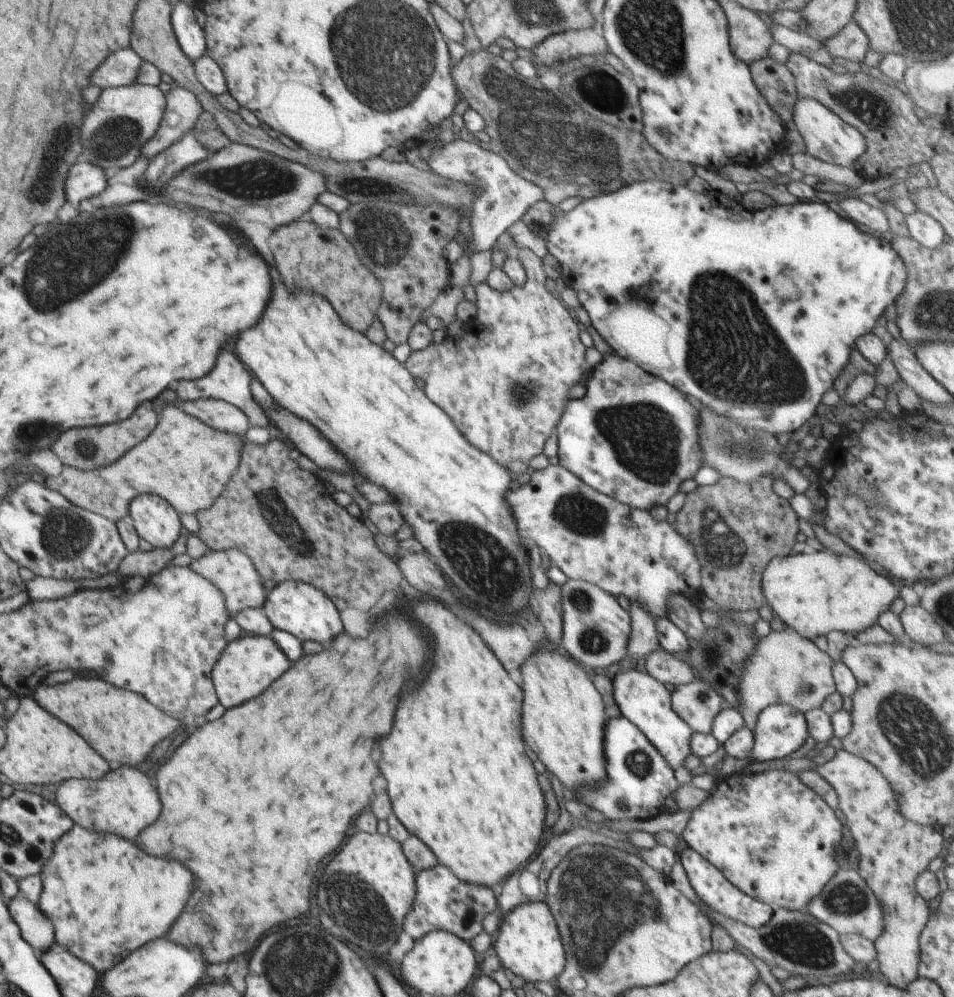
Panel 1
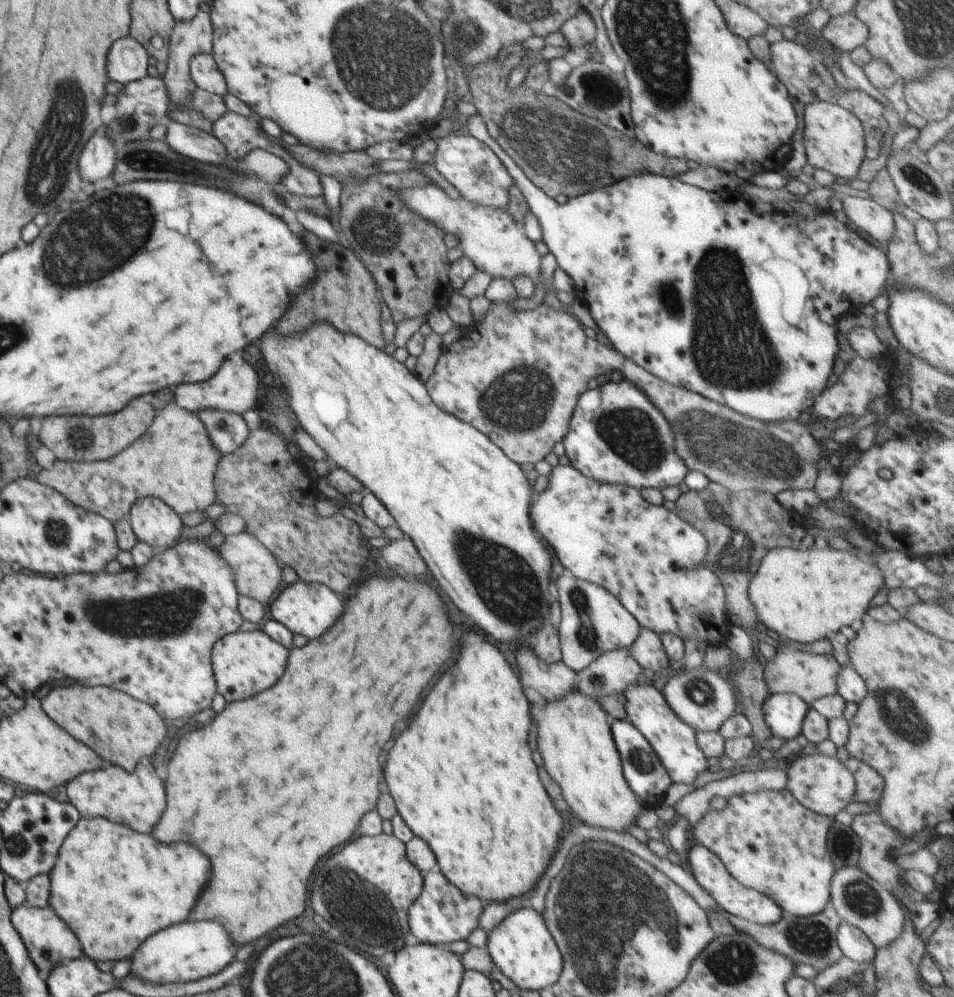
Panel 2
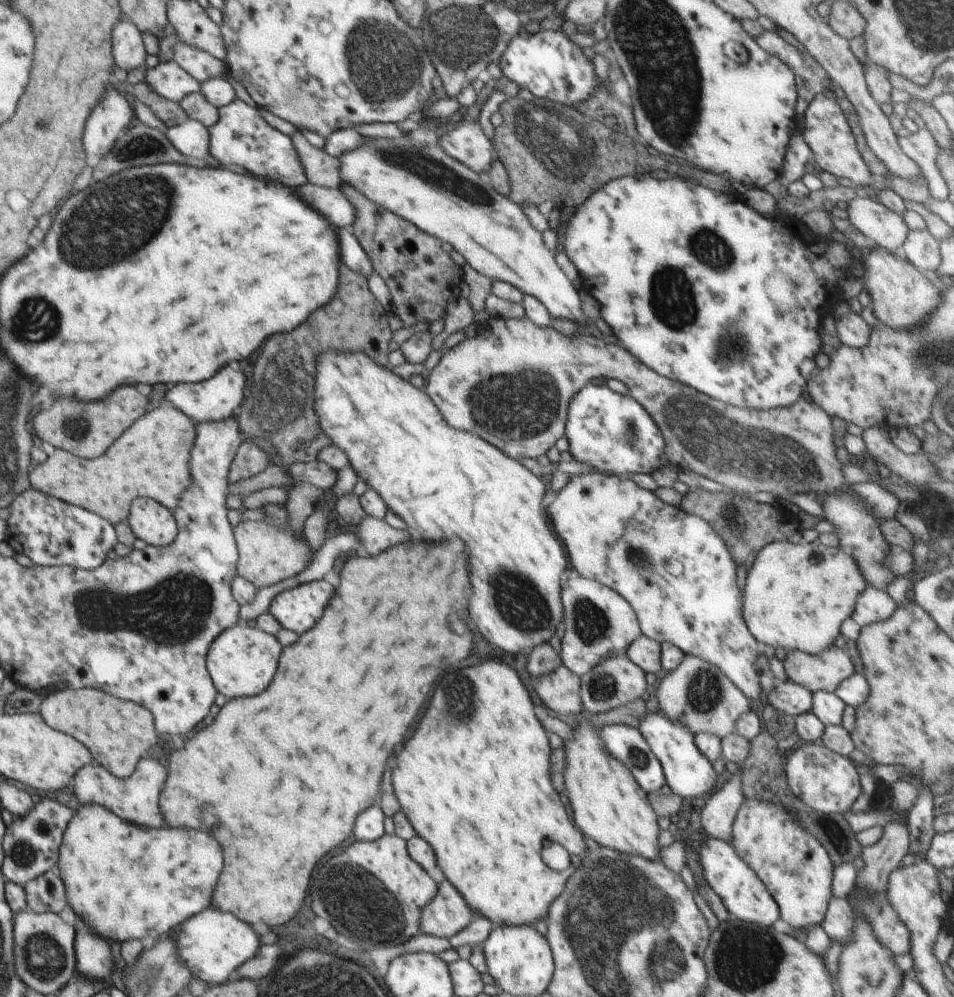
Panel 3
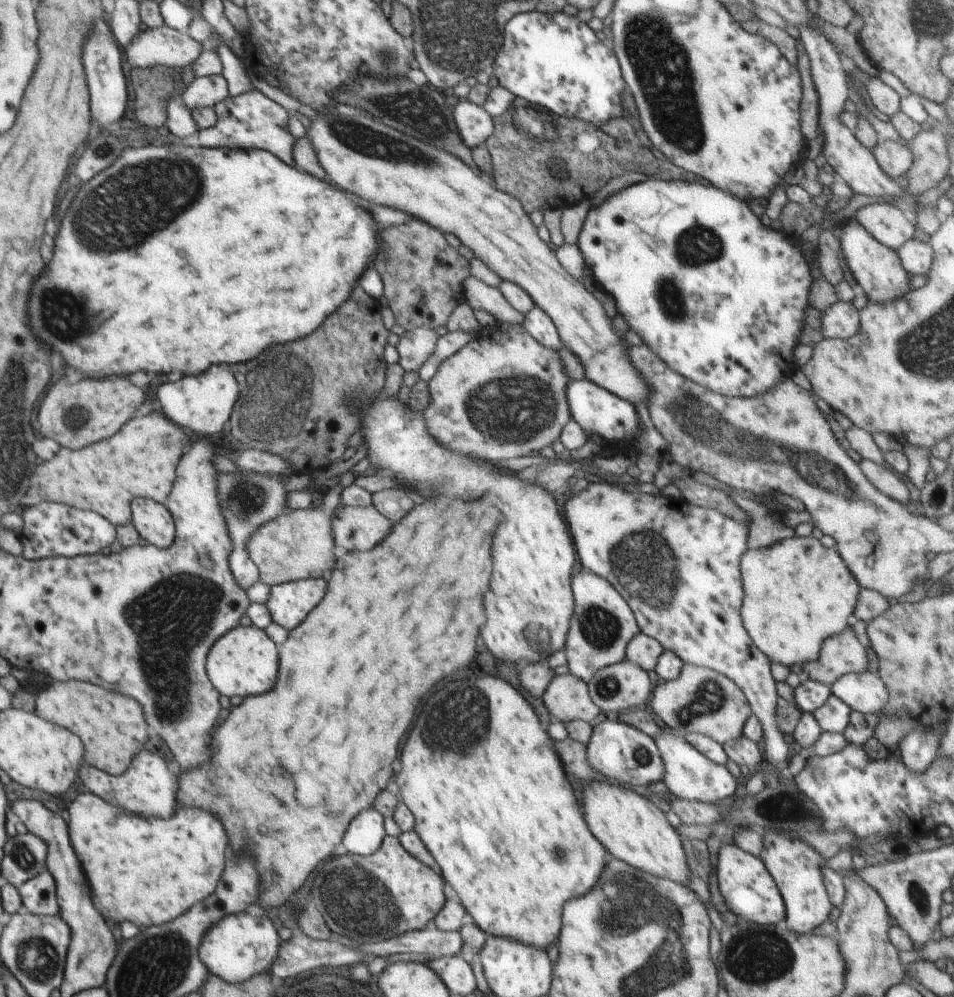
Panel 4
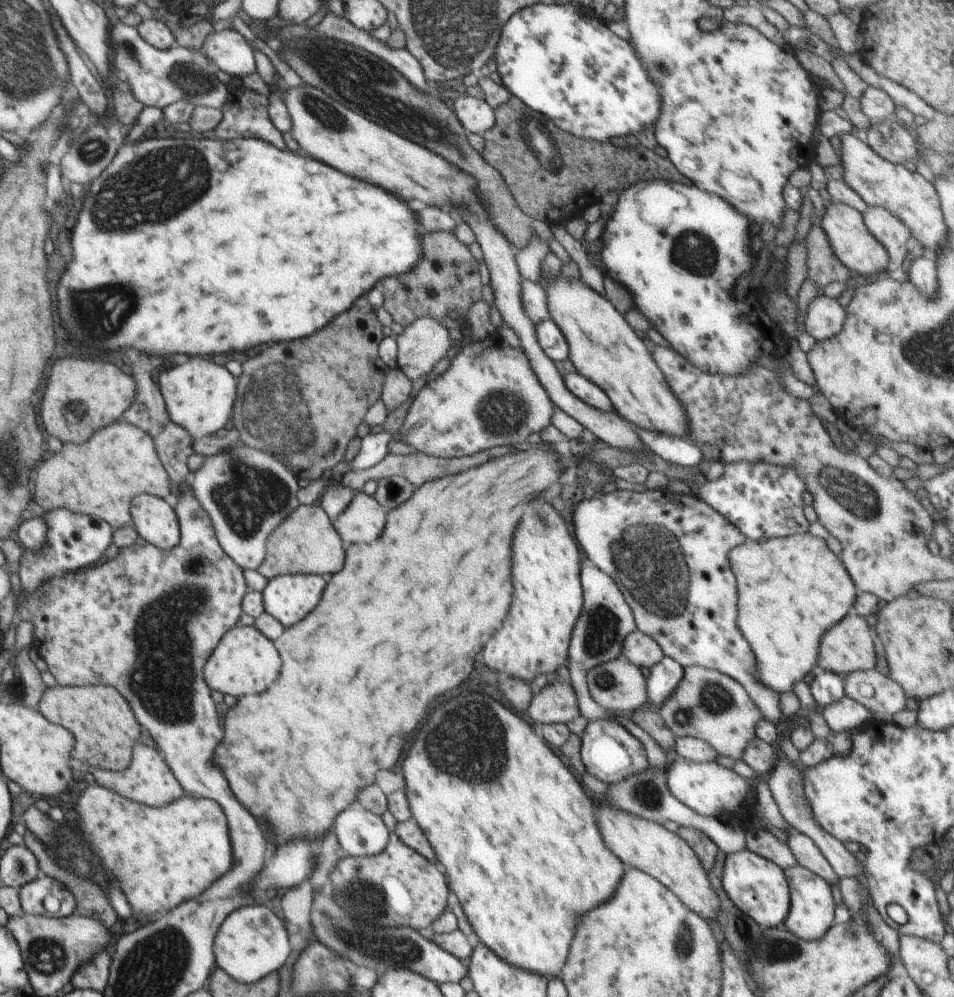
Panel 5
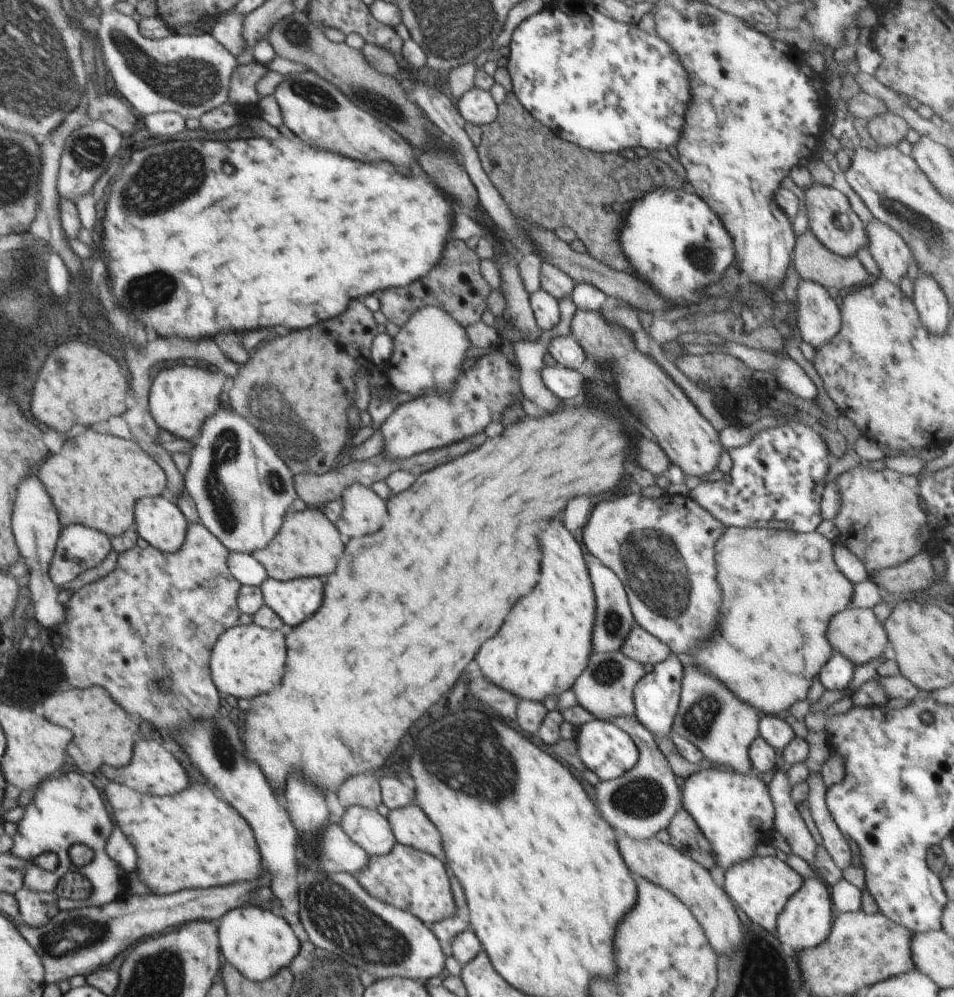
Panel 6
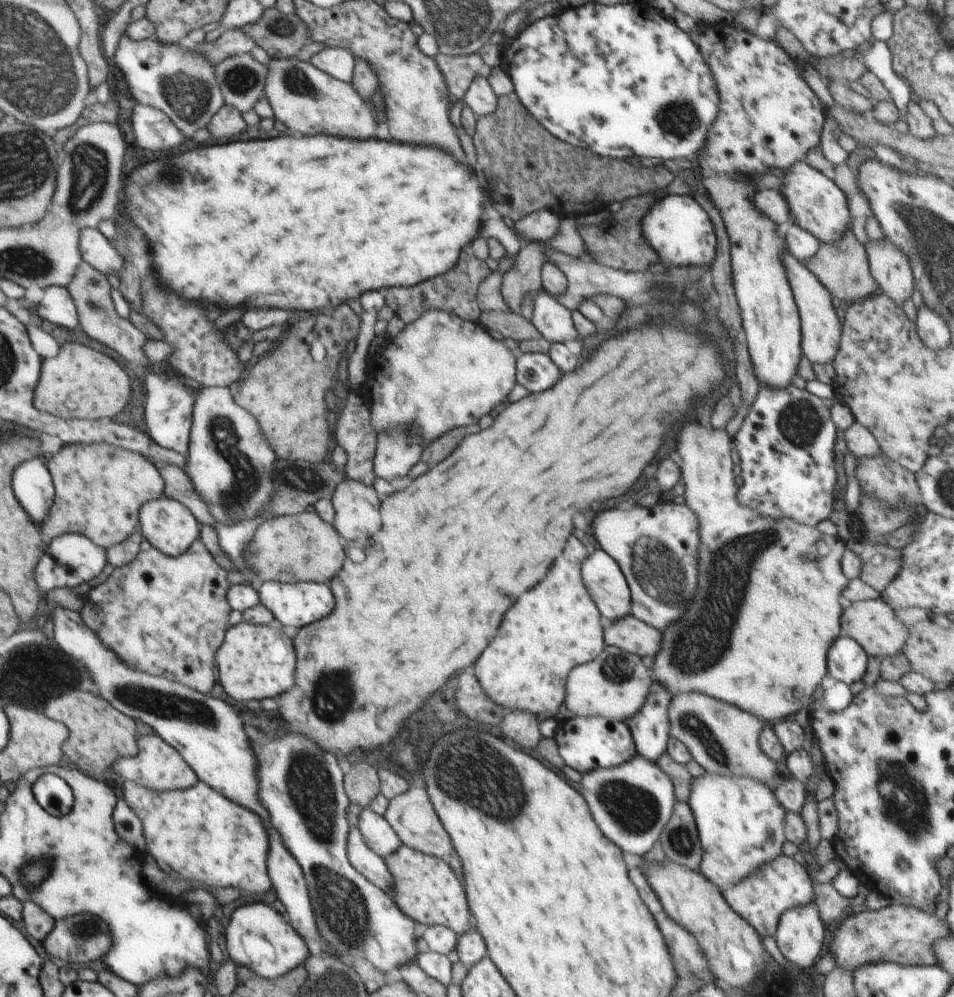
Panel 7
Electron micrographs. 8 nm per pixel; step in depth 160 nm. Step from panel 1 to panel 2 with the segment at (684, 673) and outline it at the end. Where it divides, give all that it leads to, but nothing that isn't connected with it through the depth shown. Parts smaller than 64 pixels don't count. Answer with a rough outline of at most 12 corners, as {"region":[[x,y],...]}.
{"region":[[641,627],[630,650],[655,673],[670,664],[661,638]]}

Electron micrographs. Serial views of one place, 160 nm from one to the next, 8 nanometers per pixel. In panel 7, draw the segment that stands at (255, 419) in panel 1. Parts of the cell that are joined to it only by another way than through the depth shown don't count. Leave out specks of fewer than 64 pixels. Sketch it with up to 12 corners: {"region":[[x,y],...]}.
{"region":[[150,371],[144,421],[161,447],[187,457],[195,387]]}

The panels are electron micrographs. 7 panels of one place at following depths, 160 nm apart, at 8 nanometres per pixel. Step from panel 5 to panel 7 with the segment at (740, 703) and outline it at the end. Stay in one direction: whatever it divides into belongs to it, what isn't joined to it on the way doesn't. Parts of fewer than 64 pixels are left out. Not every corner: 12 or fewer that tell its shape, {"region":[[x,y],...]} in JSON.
{"region":[[700,692],[672,698],[669,734],[706,773],[778,786],[766,725]]}

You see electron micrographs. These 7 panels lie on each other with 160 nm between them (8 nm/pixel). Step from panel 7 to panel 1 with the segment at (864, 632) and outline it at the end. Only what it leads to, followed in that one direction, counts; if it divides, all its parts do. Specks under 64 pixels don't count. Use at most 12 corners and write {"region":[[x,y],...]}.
{"region":[[794,629],[757,639],[736,710],[801,713],[836,692],[827,652]]}

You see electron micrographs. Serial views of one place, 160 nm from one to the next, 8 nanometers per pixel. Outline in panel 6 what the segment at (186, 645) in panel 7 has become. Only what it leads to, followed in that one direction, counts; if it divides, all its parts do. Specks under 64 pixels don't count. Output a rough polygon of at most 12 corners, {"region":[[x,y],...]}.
{"region":[[229,551],[119,554],[51,644],[174,742],[212,718],[210,656],[239,624]]}

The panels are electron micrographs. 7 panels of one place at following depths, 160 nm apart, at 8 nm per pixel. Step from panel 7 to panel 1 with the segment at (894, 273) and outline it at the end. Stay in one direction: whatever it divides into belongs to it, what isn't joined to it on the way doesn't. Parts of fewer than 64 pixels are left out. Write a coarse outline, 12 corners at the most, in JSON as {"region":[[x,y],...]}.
{"region":[[842,199],[848,219],[877,236],[889,230],[885,212],[861,199]]}

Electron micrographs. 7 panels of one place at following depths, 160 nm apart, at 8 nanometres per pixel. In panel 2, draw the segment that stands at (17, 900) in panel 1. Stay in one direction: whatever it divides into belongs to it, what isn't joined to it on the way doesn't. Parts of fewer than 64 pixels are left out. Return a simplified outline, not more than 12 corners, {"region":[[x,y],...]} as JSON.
{"region":[[49,875],[23,885],[12,924],[46,981],[80,956],[74,932],[49,906]]}

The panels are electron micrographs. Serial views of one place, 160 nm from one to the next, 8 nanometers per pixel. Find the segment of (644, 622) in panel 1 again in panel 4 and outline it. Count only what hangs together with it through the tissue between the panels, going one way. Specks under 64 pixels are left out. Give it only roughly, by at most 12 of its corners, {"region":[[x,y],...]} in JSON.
{"region":[[626,658],[587,687],[609,716],[645,706],[648,671]]}

